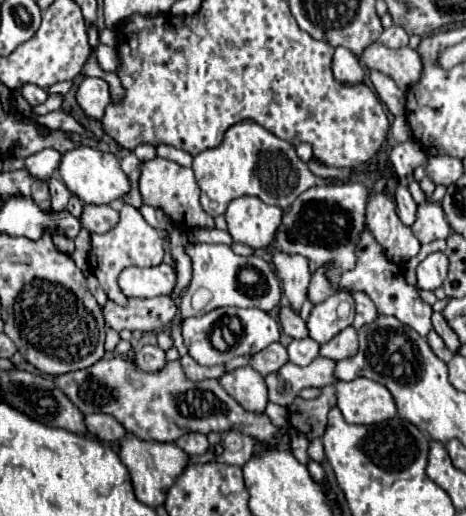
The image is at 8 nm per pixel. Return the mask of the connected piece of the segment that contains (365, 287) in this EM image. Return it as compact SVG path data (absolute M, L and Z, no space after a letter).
M368 229L360 237L360 249L358 249L358 263L356 263L356 267L352 271L344 271L340 283L348 291L364 291L364 293L368 293L370 299L374 301L378 313L396 317L404 325L410 325L418 335L426 337L432 331L432 323L430 323L432 307L418 297L416 287L406 283L402 267L398 267L396 263L392 263L390 259L384 257L380 245L374 241L374 237L368 233Z

